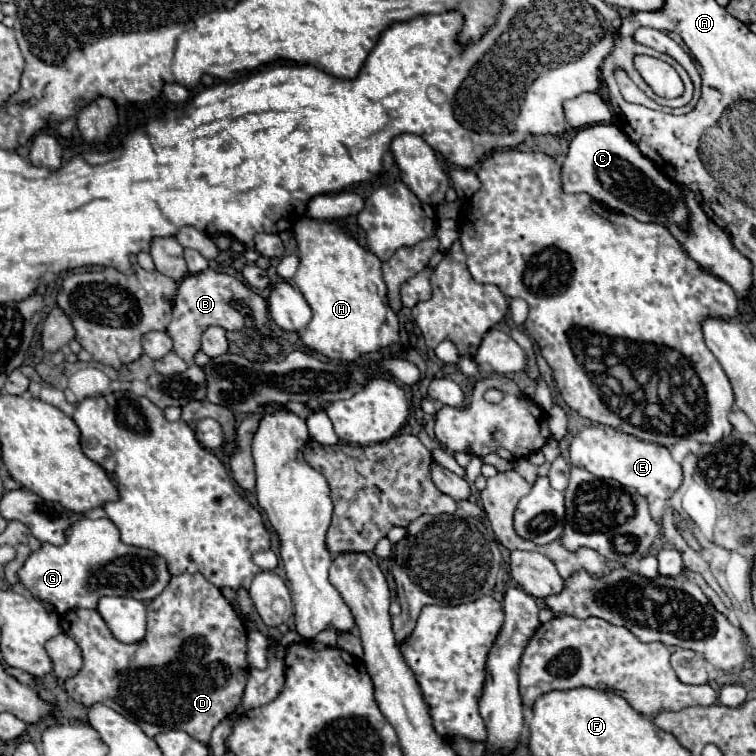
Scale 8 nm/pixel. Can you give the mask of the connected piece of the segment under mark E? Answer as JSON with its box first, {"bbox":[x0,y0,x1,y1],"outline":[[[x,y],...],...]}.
{"bbox":[571,426,683,502],"outline":[[[589,426],[581,430],[571,442],[571,464],[577,468],[585,468],[595,476],[613,478],[623,486],[635,488],[647,502],[653,500],[669,500],[673,492],[683,482],[681,464],[671,458],[669,448],[661,444],[651,444],[637,440],[621,430],[609,426]]]}

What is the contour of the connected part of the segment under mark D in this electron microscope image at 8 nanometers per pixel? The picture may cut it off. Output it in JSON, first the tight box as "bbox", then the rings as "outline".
{"bbox":[105,574,249,744],"outline":[[[201,574],[173,576],[169,586],[147,604],[147,634],[141,642],[131,644],[133,656],[127,666],[113,676],[105,704],[129,722],[139,724],[149,738],[159,732],[183,730],[195,740],[207,744],[211,730],[241,704],[249,668],[247,660],[243,666],[245,644],[247,628],[217,586],[207,582]]]}

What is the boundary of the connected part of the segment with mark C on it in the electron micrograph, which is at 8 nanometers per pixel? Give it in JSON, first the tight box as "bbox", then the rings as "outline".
{"bbox":[563,124,689,228],"outline":[[[611,124],[581,128],[571,140],[569,154],[563,164],[563,190],[571,194],[587,192],[607,208],[635,216],[641,222],[673,222],[679,228],[687,226],[689,210],[681,188],[665,178],[655,164],[647,160],[617,126]]]}

